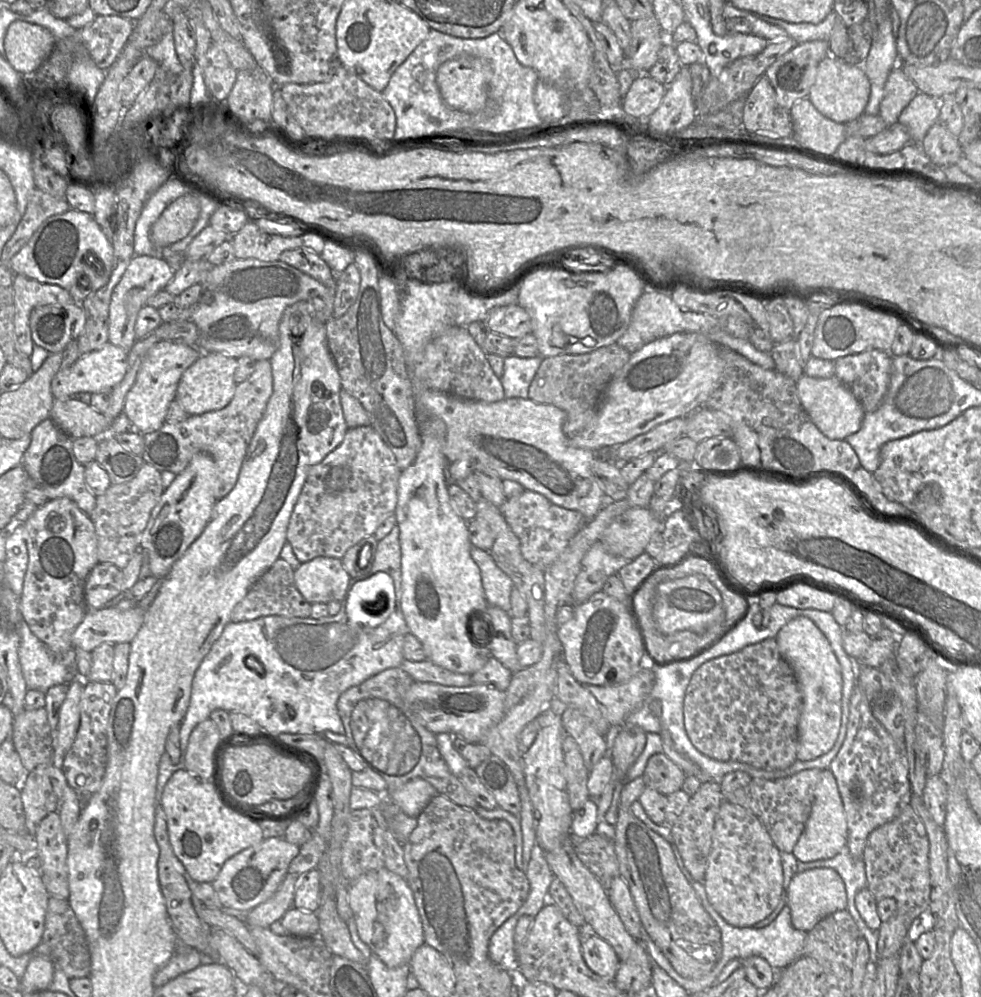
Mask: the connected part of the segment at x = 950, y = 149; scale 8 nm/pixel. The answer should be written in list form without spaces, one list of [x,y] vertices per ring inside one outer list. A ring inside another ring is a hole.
[[[937,121],[920,144],[930,160],[940,167],[954,165],[963,156],[963,148],[957,136]]]

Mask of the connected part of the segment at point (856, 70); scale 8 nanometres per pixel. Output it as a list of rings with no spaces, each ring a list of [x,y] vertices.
[[[829,54],[818,64],[815,81],[807,97],[827,118],[835,122],[847,123],[864,113],[870,91],[870,82],[861,64],[852,65]]]

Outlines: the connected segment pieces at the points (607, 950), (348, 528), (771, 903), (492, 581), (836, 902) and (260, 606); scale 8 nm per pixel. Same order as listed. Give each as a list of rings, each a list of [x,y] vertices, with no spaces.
[[[598,935],[584,936],[581,941],[581,950],[587,966],[602,978],[614,981],[621,960],[614,948]]]
[[[370,425],[348,428],[342,442],[308,470],[287,528],[287,541],[297,559],[301,563],[321,556],[342,559],[362,539],[374,536],[379,525],[395,513],[401,471],[392,451]]]
[[[725,800],[721,802],[703,883],[712,907],[736,927],[754,926],[778,905],[783,893],[780,851],[762,822],[746,808]]]
[[[471,545],[471,556],[481,571],[482,586],[489,605],[510,613],[510,596],[514,584],[495,563],[490,552]]]
[[[813,868],[797,872],[791,879],[787,891],[787,905],[790,907],[793,926],[808,932],[826,916],[846,909],[847,894],[841,876],[831,868]]]
[[[281,558],[277,559],[255,582],[247,595],[234,607],[231,613],[231,622],[239,623],[271,615],[299,618],[310,617],[312,605],[297,589],[294,571],[287,561]]]

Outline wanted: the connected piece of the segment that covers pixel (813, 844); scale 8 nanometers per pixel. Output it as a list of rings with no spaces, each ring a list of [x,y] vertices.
[[[829,769],[821,770],[805,829],[792,853],[798,861],[809,862],[834,857],[847,843],[847,819],[837,781]]]

